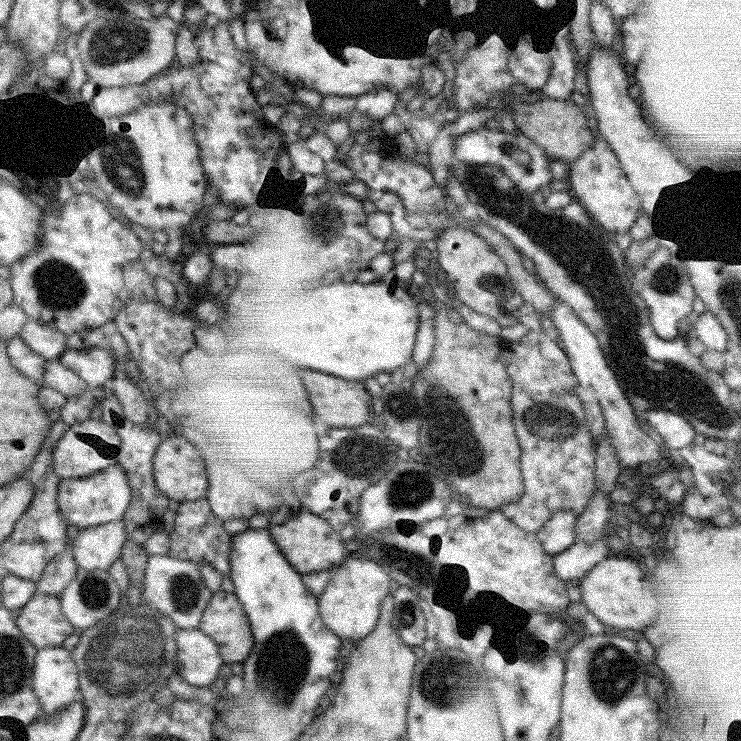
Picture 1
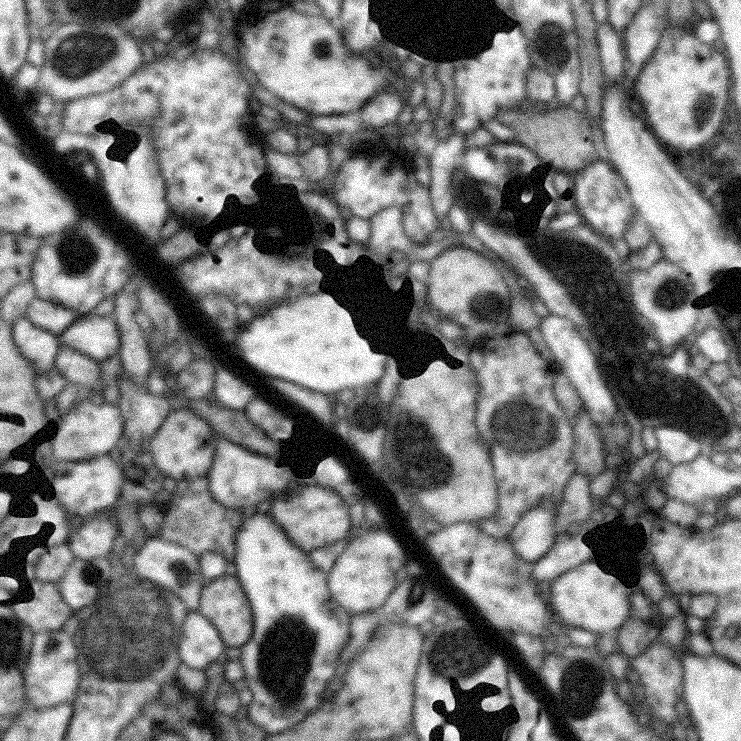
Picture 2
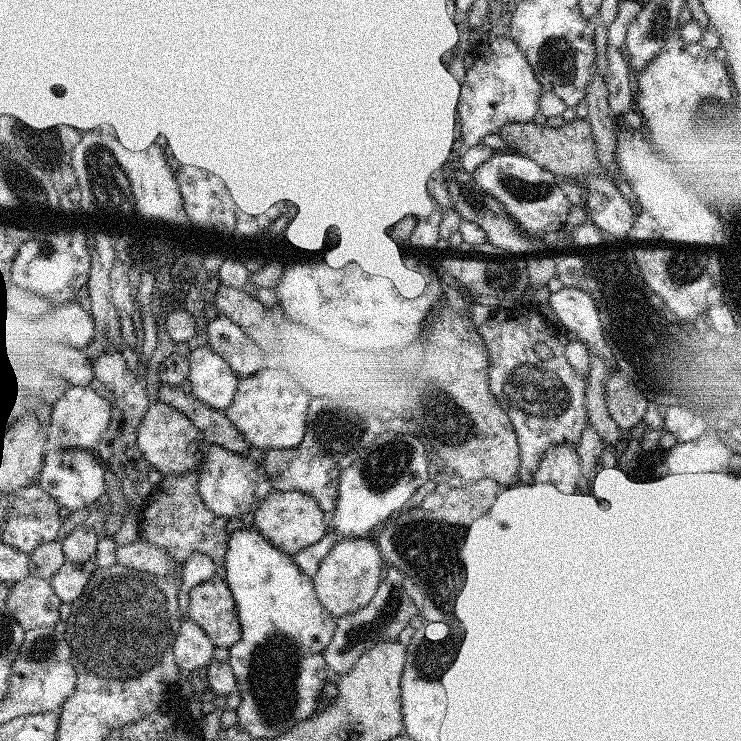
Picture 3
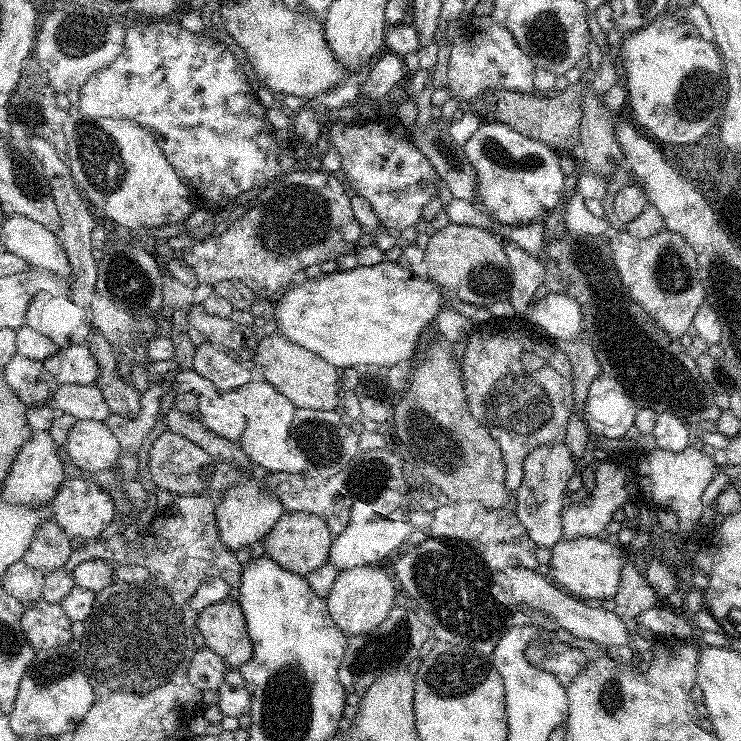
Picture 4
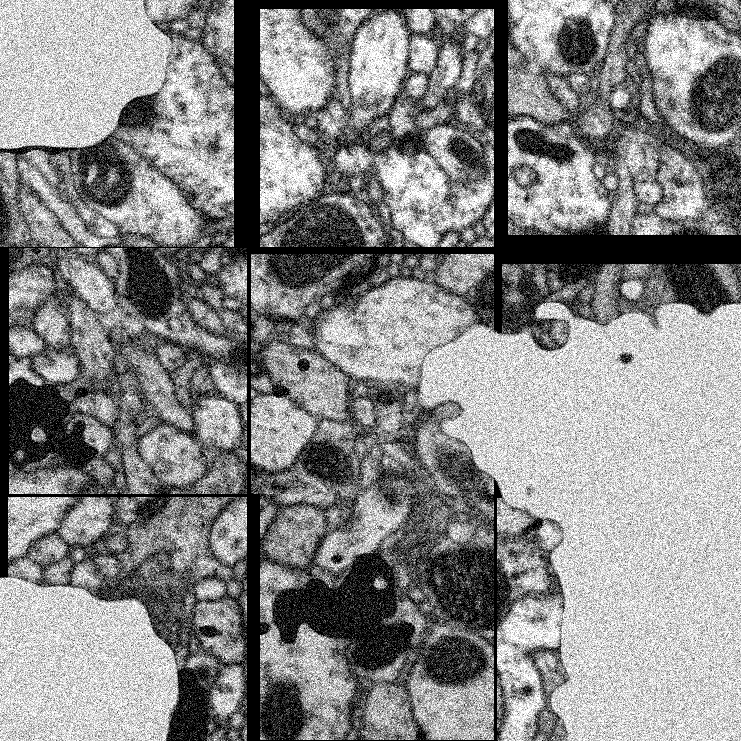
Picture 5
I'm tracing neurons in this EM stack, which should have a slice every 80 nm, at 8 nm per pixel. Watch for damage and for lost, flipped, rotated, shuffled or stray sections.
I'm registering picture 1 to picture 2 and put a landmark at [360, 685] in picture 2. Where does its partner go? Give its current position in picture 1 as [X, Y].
[357, 705]

